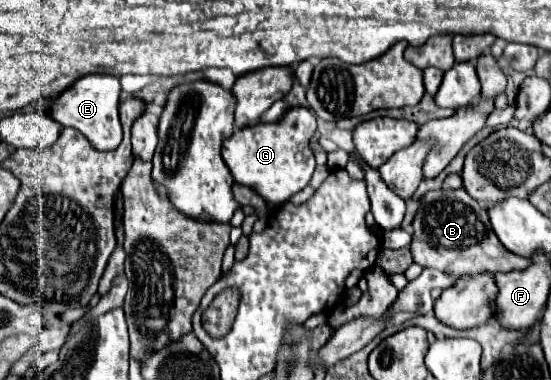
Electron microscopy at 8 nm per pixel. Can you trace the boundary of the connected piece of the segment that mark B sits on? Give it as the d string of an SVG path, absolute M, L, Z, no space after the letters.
M464 188L460 190L432 190L420 198L420 208L412 220L412 242L410 254L416 264L424 268L438 268L448 274L484 274L484 272L502 272L502 270L524 270L530 266L530 258L516 258L516 254L508 254L500 242L496 242L496 234L492 234L492 224L488 220L488 212L466 194Z

